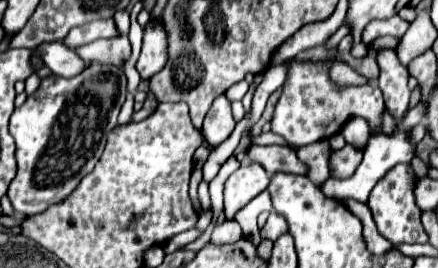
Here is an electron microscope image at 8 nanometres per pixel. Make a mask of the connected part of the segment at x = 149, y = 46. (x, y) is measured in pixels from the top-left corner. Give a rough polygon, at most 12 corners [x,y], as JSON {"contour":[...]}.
{"contour":[[162,22],[144,28],[136,70],[150,80],[166,64]]}

